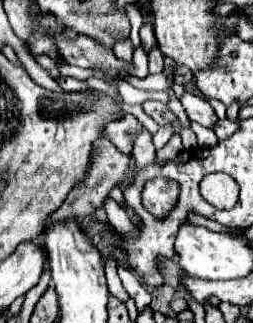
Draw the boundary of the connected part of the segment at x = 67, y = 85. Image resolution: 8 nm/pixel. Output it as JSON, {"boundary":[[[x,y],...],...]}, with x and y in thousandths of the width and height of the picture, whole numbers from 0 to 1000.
{"boundary":[[[245,238],[229,257],[237,257],[237,269],[245,269],[253,282],[285,282],[285,288],[308,288],[308,282],[356,282],[356,269],[340,263],[340,251],[300,245],[300,238]]]}

